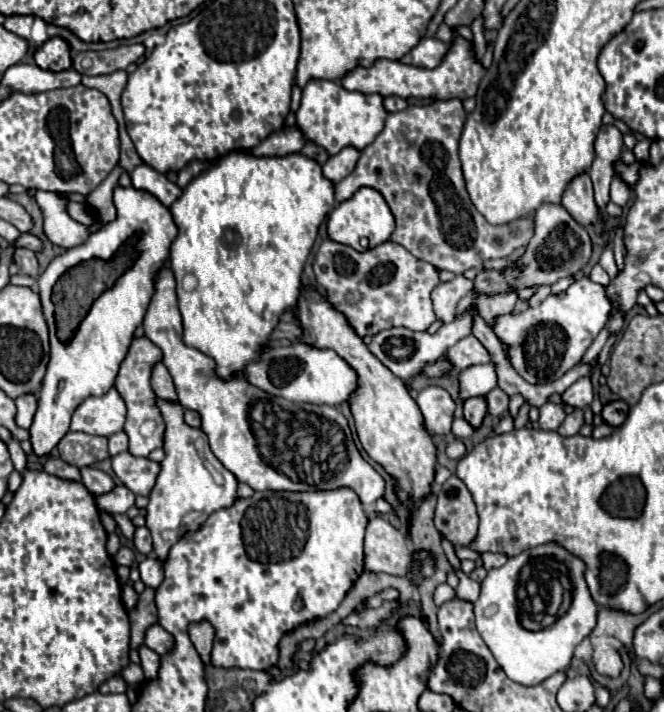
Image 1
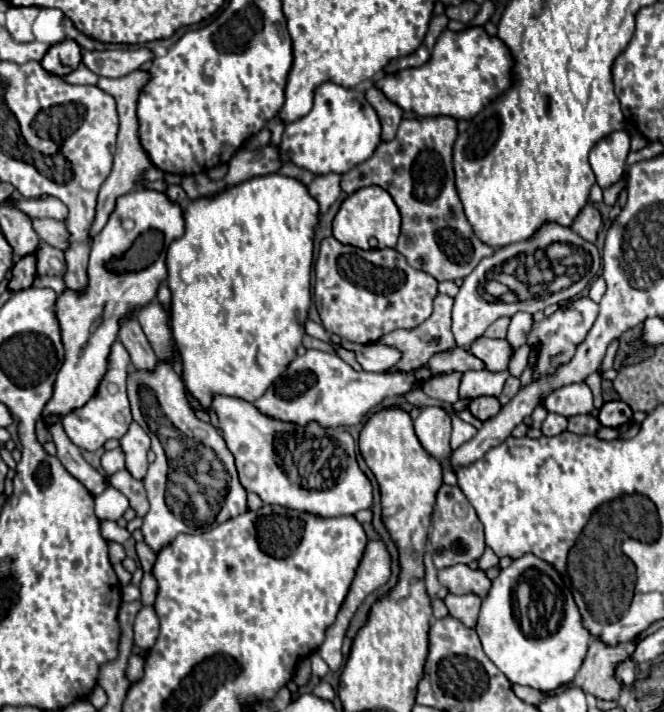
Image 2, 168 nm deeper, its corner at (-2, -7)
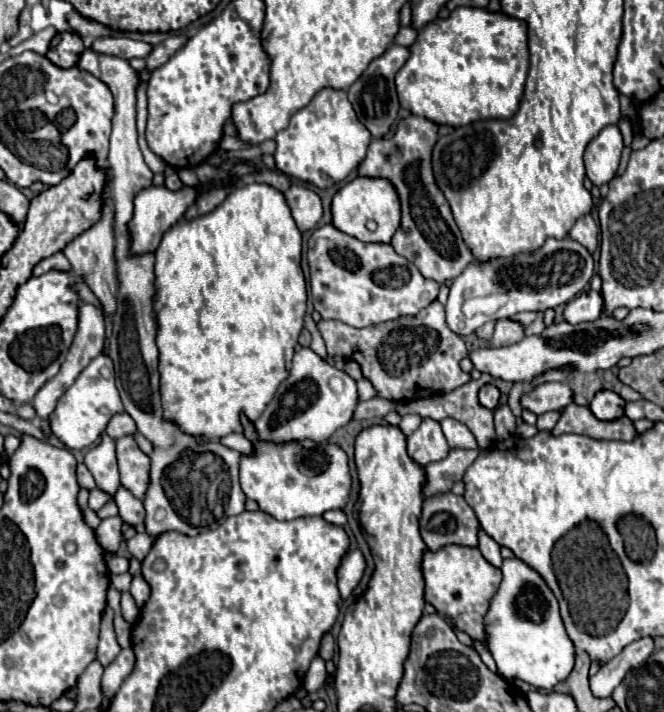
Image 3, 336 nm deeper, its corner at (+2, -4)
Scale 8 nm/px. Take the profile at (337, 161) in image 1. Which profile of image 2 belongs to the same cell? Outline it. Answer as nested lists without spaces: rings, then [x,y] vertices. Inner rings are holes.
[[[328,173],[328,175],[318,175],[310,185],[310,195],[320,203],[320,213],[328,211],[328,207],[338,199],[340,195],[340,179],[342,175]]]

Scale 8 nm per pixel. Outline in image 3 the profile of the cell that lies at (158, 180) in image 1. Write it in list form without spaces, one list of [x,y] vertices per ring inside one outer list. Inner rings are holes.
[[[167,166],[167,168],[164,171],[165,175],[165,186],[172,190],[172,191],[178,191],[183,187],[183,183],[180,181],[177,170],[171,166]]]

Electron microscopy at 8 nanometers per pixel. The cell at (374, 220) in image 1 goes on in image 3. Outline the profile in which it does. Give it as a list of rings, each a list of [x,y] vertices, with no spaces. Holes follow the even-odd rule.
[[[358,176],[336,192],[336,196],[332,200],[332,216],[334,216],[332,224],[338,230],[342,230],[362,242],[390,242],[394,232],[400,226],[400,198],[390,180]],[[368,220],[374,220],[378,224],[376,232],[370,232],[366,228]]]

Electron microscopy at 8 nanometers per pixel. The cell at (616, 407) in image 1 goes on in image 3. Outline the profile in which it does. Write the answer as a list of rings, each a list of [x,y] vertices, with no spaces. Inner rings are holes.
[[[600,390],[590,402],[590,410],[598,420],[616,420],[624,416],[624,400],[612,390]]]

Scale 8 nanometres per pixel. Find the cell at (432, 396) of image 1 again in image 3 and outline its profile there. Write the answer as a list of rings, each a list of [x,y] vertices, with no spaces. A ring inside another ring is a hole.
[[[424,418],[420,428],[414,434],[410,434],[406,442],[408,442],[408,456],[420,466],[444,460],[444,456],[448,456],[450,452],[440,424],[430,418]]]

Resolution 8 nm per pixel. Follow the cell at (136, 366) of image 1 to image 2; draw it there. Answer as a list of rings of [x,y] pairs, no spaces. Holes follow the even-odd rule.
[[[132,421],[128,433],[122,437],[120,441],[124,453],[126,453],[126,469],[132,473],[132,477],[136,479],[144,479],[146,471],[148,471],[148,451],[150,451],[150,437],[146,435],[146,431]]]

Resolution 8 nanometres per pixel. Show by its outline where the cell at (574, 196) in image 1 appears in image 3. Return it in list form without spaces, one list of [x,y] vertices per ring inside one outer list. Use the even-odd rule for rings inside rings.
[[[590,214],[576,220],[576,224],[570,230],[570,238],[582,244],[588,252],[594,252],[599,245],[600,228]]]

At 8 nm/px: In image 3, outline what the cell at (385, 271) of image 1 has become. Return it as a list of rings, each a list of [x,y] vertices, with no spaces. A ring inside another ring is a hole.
[[[334,224],[316,228],[308,240],[310,292],[314,308],[322,318],[340,320],[354,328],[374,326],[400,316],[418,314],[438,296],[438,284],[420,274],[390,244],[360,242],[340,232]]]

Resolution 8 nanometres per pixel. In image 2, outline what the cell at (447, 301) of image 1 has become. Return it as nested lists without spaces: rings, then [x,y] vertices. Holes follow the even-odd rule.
[[[438,293],[436,299],[434,299],[434,313],[430,315],[430,319],[426,319],[422,325],[418,325],[416,329],[396,329],[388,335],[384,335],[380,341],[390,345],[390,347],[396,347],[402,351],[402,361],[392,369],[392,371],[410,371],[410,369],[418,369],[422,365],[428,363],[428,359],[438,353],[438,351],[446,351],[446,349],[452,349],[454,347],[454,337],[452,337],[452,331],[450,331],[450,313],[452,313],[452,305],[454,305],[454,299],[448,297],[448,295],[442,295]]]

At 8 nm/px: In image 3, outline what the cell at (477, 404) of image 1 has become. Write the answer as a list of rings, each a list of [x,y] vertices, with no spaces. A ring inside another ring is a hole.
[[[484,384],[478,392],[478,398],[480,398],[482,406],[494,410],[498,406],[498,400],[500,400],[500,390],[494,384]]]

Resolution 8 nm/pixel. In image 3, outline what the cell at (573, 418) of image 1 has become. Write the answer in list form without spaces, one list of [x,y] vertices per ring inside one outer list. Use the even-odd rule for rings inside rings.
[[[568,404],[562,410],[562,416],[556,428],[552,428],[554,436],[566,434],[566,432],[582,434],[594,440],[620,440],[620,432],[624,442],[630,442],[636,438],[634,422],[628,416],[622,416],[612,422],[602,422],[592,414],[588,406],[578,406],[578,404]]]

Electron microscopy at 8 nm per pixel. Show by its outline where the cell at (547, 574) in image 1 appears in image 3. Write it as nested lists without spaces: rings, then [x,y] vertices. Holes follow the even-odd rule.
[[[518,558],[502,562],[502,584],[492,598],[490,610],[486,614],[486,630],[488,630],[488,650],[496,660],[498,674],[508,680],[522,680],[532,684],[534,688],[552,690],[558,682],[566,680],[574,668],[574,644],[568,638],[562,618],[558,614],[558,602],[552,596],[550,588],[542,580],[542,576],[524,564]]]

